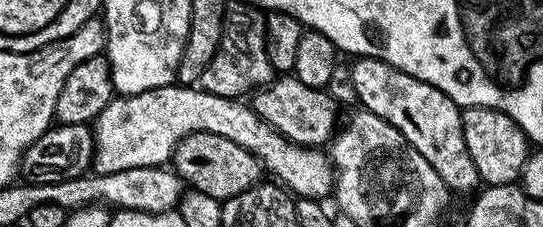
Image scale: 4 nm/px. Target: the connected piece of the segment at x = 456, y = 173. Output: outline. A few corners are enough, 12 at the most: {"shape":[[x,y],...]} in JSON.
{"shape":[[357,58],[352,91],[442,177],[481,186],[461,108],[381,59]]}

